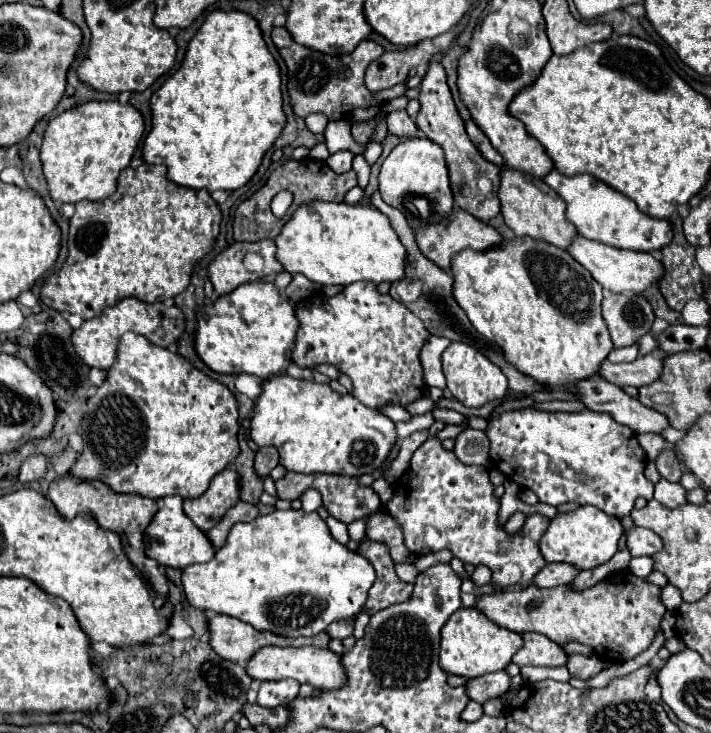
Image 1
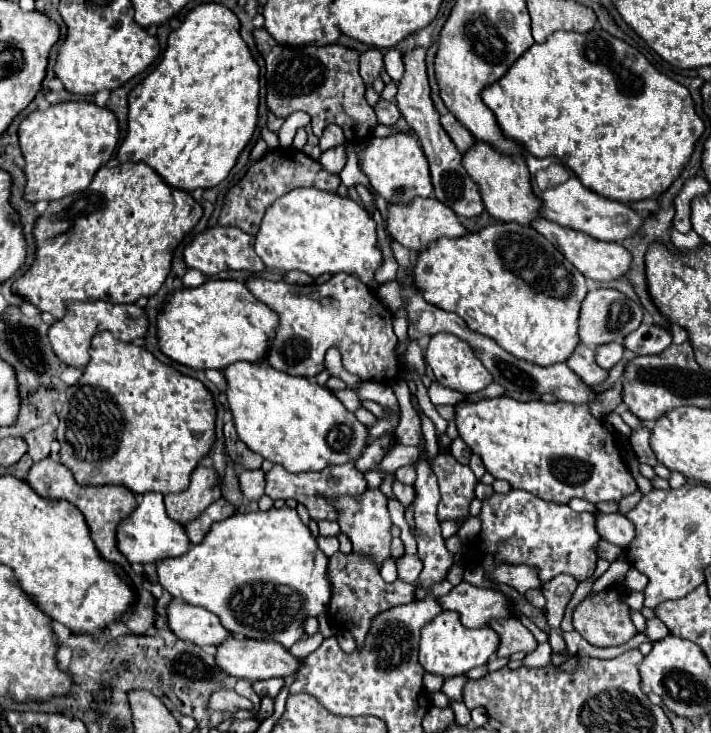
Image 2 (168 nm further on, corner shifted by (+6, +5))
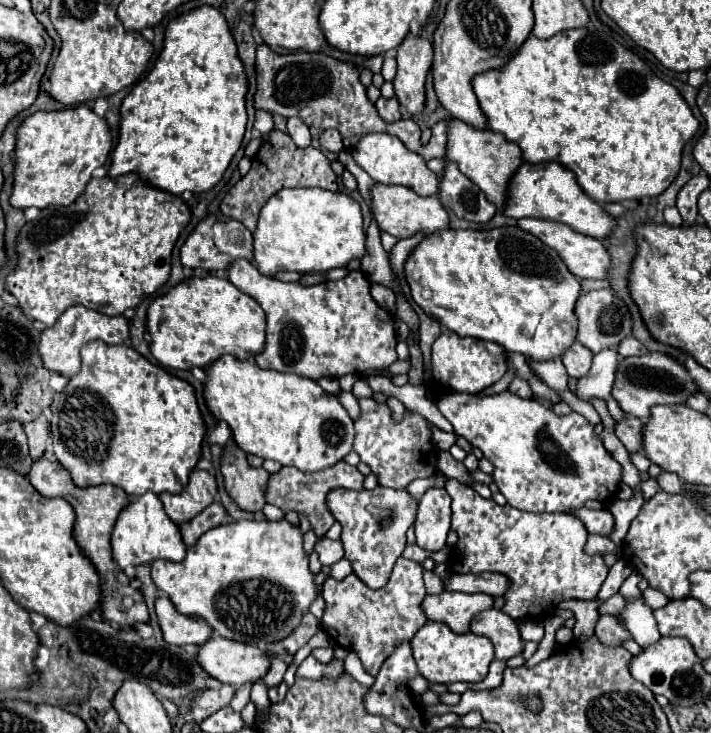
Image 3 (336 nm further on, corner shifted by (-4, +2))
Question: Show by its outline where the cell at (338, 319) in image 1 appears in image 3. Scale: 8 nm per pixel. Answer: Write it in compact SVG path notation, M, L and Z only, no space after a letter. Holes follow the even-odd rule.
M235 260L227 268L227 280L257 300L267 314L267 340L255 362L265 370L293 372L311 380L341 378L365 370L381 370L397 360L393 316L369 294L369 280L363 272L351 270L343 280L329 280L315 286L267 278L247 260Z

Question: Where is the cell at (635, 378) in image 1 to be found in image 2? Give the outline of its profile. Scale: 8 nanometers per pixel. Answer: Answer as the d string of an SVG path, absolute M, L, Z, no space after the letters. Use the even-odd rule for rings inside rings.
M579 345L575 353L569 357L567 365L587 383L587 385L599 385L609 377L609 371L603 367L597 367L597 361L593 359L593 347Z

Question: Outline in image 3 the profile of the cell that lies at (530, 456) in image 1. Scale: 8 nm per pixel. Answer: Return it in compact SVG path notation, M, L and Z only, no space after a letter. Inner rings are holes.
M425 384L439 412L453 424L455 434L463 436L469 444L479 448L487 460L493 462L495 484L513 508L527 512L567 512L581 508L587 500L607 502L615 496L621 466L607 454L599 436L593 436L593 426L577 412L569 416L557 416L553 410L541 406L535 400L523 400L509 390L501 394L481 396L465 392L449 392L437 384Z

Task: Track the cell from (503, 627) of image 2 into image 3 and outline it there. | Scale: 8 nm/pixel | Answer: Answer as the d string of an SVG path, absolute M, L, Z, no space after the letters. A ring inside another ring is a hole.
M495 608L479 612L475 620L471 620L469 630L473 634L487 636L493 642L497 660L509 660L511 656L517 656L523 652L525 644L519 636L517 622Z

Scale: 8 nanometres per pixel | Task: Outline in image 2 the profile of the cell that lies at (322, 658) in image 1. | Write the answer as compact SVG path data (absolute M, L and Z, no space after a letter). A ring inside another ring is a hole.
M233 637L219 645L217 651L217 665L229 673L231 677L237 679L249 679L249 681L261 681L261 679L271 679L271 677L287 677L295 675L297 667L301 667L303 659L295 657L291 651L281 647L277 641L263 641L263 639L239 639Z

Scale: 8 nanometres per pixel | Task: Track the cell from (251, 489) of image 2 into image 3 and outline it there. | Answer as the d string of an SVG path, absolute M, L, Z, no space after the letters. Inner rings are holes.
M225 444L221 458L221 474L227 494L237 502L241 510L263 510L265 486L269 478L269 472L265 468L249 466L243 450L239 450L235 444Z

